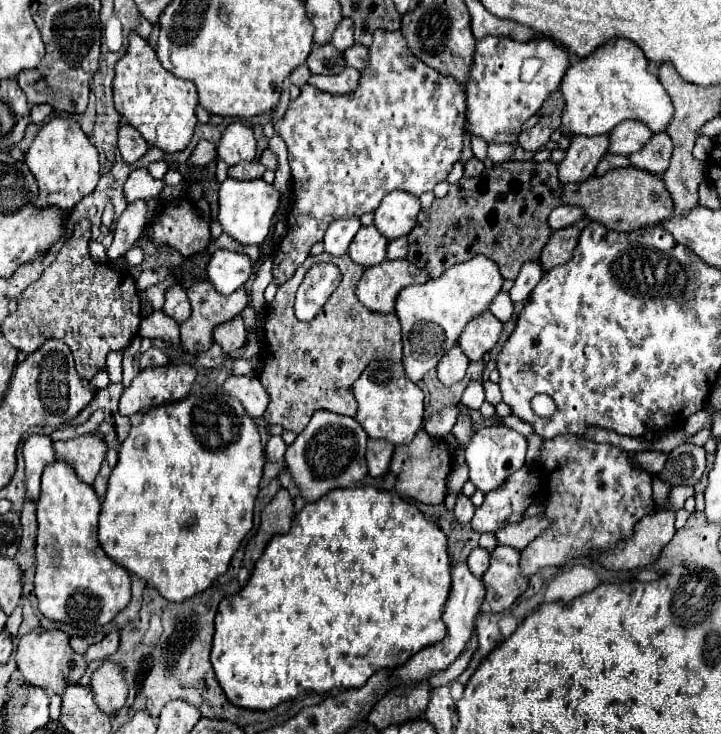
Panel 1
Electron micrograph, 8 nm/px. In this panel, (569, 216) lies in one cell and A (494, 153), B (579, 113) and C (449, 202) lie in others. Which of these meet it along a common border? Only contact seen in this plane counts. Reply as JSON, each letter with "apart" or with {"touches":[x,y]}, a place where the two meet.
{"A":"apart","B":"apart","C":{"touches":[547,220]}}

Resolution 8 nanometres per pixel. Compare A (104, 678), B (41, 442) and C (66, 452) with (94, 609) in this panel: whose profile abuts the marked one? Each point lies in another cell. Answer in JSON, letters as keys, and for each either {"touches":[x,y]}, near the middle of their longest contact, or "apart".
{"A":"apart","B":{"touches":[40,479]},"C":{"touches":[74,471]}}

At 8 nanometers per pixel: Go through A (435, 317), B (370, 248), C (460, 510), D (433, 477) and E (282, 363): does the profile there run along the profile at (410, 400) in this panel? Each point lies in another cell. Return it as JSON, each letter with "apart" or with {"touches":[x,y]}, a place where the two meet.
{"A":{"touches":[407,374]},"B":"apart","C":"apart","D":{"touches":[410,441]},"E":{"touches":[361,374]}}

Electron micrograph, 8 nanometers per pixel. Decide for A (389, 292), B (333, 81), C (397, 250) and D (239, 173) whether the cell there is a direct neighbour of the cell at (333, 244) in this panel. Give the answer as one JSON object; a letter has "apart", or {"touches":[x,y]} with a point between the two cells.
{"A":"apart","B":"apart","C":"apart","D":"apart"}

